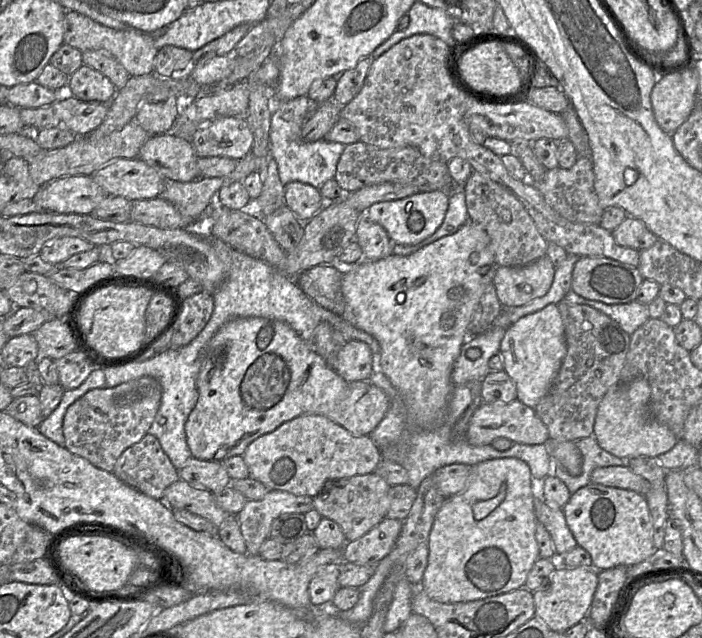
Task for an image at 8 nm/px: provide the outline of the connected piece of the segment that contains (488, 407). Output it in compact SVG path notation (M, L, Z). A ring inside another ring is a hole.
M519 400L510 403L482 402L473 412L465 433L465 439L472 445L491 445L496 438L507 438L513 443L540 445L550 439L547 426L539 418L534 408Z

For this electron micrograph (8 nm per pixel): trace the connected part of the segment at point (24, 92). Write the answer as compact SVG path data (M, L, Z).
M33 81L8 88L6 102L17 108L38 108L55 102L61 94Z

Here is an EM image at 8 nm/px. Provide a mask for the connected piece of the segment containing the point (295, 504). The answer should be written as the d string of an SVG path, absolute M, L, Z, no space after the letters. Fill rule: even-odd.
M270 490L261 500L247 500L237 514L247 553L260 555L260 547L269 537L275 518L285 513L302 513L314 509L313 497L296 496L280 490Z

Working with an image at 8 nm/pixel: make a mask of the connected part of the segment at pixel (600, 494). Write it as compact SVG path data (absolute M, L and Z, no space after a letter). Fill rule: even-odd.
M589 483L572 494L562 510L577 544L590 554L592 567L598 571L616 566L636 565L645 561L657 550L653 543L653 525L648 502L646 497L638 492Z

